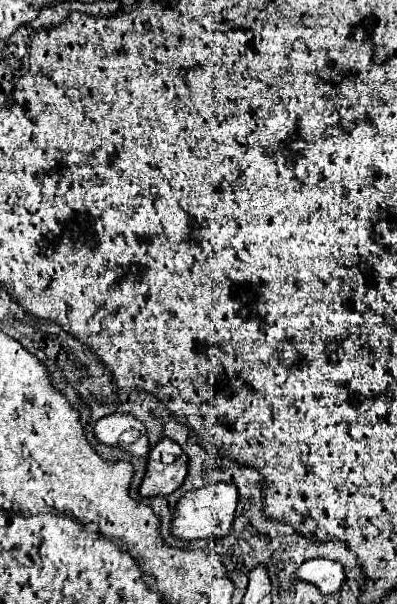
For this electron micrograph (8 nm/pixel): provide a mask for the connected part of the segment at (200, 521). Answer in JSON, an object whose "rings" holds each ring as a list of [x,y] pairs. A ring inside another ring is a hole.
{"rings":[[[215,482],[209,486],[203,486],[199,490],[191,490],[185,496],[181,496],[179,504],[175,506],[175,518],[173,518],[173,534],[181,540],[195,540],[195,538],[223,538],[229,534],[231,524],[235,520],[235,508],[237,508],[237,486],[229,482]]]}

